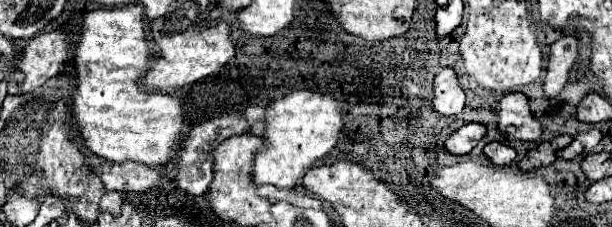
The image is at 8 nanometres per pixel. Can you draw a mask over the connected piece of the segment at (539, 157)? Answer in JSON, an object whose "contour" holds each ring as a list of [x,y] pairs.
{"contour":[[[561,135],[561,137],[555,137],[551,141],[545,141],[545,143],[539,143],[537,147],[529,149],[527,155],[523,159],[517,161],[517,165],[523,169],[523,171],[533,171],[533,169],[539,169],[543,165],[551,165],[557,157],[555,157],[555,151],[567,147],[567,143],[571,141],[569,135]]]}

